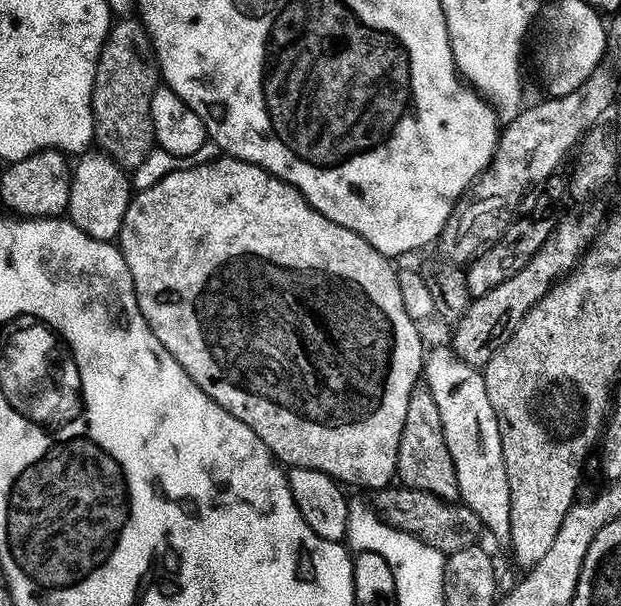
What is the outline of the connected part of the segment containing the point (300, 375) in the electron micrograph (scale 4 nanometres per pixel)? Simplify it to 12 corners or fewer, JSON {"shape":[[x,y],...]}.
{"shape":[[222,156],[133,195],[156,340],[290,468],[382,490],[395,263]]}

